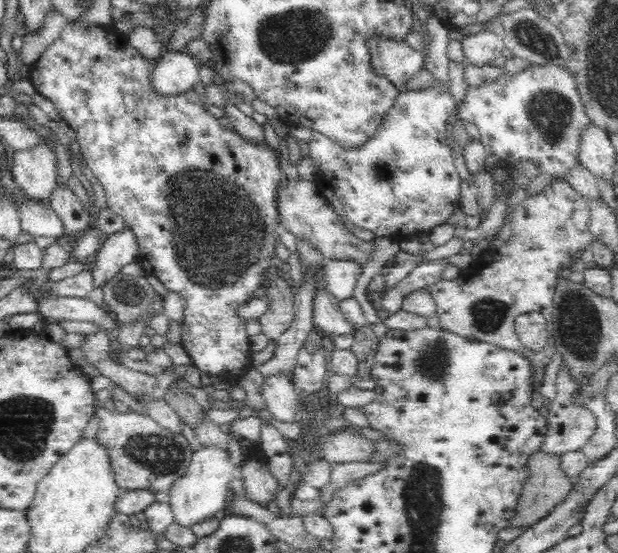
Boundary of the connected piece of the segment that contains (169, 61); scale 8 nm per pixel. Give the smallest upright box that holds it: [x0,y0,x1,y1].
[149,49,199,96]

